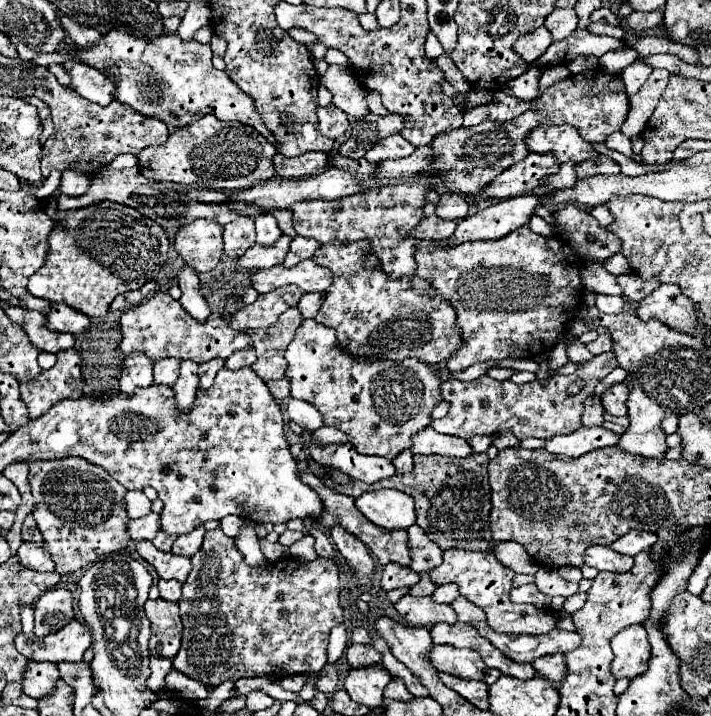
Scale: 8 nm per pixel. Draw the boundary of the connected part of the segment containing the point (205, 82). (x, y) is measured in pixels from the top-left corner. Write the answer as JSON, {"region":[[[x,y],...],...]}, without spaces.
{"region":[[[110,31],[102,37],[100,45],[78,51],[78,57],[84,63],[110,73],[110,77],[116,79],[114,99],[132,105],[132,109],[142,115],[160,117],[170,127],[186,127],[204,113],[212,113],[220,121],[246,123],[258,129],[270,143],[276,143],[268,129],[264,129],[252,99],[242,93],[224,71],[212,67],[210,45],[200,45],[196,41],[184,43],[178,35],[162,35],[154,41],[144,41],[124,31]]]}

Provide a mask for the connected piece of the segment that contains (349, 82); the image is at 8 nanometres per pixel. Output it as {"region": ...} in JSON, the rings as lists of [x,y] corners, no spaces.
{"region":[[[330,65],[322,75],[322,83],[332,93],[334,107],[342,109],[348,117],[364,119],[370,113],[364,103],[364,89],[358,77],[348,67]]]}

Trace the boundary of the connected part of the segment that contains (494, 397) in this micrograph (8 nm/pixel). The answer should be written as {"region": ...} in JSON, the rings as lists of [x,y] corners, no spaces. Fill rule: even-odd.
{"region":[[[612,351],[596,355],[588,365],[584,365],[578,373],[572,375],[550,375],[548,379],[536,379],[532,383],[516,385],[512,381],[494,381],[488,375],[482,375],[474,381],[446,381],[442,383],[442,399],[450,403],[450,411],[442,419],[434,419],[432,427],[438,433],[456,435],[462,439],[470,439],[474,435],[496,435],[502,429],[512,431],[518,439],[524,437],[540,437],[548,439],[560,433],[572,433],[582,427],[582,401],[594,393],[596,385],[618,367],[616,355]],[[572,383],[582,383],[582,389],[576,395],[568,395],[568,387]]]}

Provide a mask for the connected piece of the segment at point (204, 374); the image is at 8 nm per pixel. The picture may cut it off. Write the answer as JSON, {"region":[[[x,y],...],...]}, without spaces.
{"region":[[[212,359],[212,361],[202,363],[200,365],[200,371],[198,371],[200,373],[198,387],[200,389],[208,389],[212,385],[212,381],[214,381],[214,377],[216,377],[216,373],[218,373],[220,367],[224,367],[224,359]]]}

